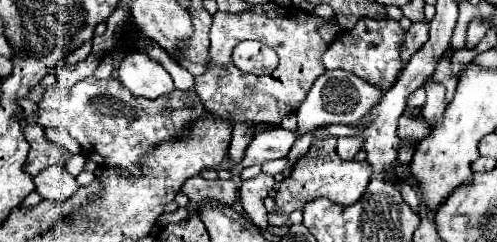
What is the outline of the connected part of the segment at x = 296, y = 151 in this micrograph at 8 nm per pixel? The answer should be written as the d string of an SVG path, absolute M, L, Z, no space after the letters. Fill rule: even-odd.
M314 130L307 132L294 143L290 150L290 155L288 156L288 163L286 167L284 167L284 171L282 171L282 175L284 175L284 177L288 177L288 175L292 173L292 167L297 159L308 152L310 145L312 144L312 140L314 139L314 133Z

